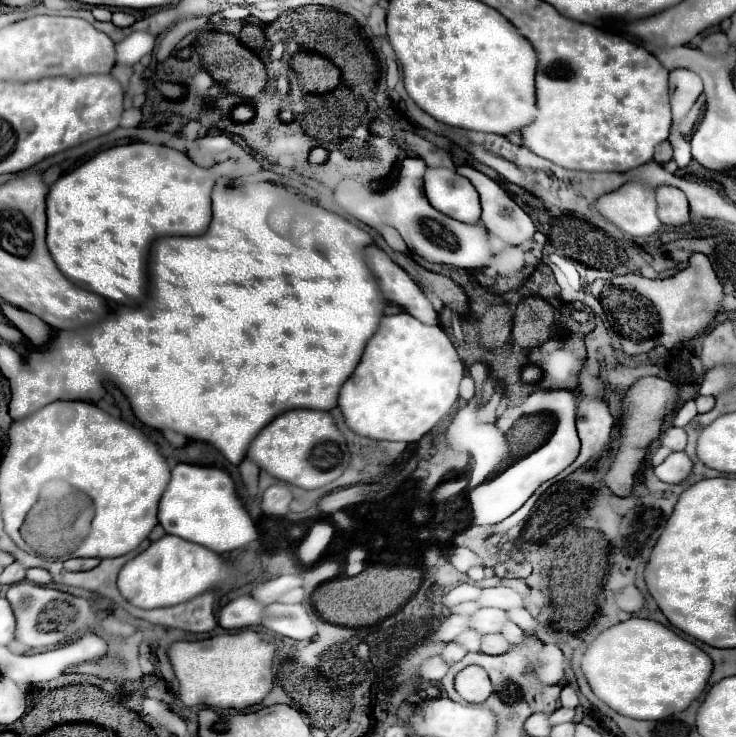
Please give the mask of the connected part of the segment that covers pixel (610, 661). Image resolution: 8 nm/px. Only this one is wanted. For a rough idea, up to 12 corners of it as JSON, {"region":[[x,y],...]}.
{"region":[[630,618],[582,672],[618,714],[664,720],[704,692],[712,660],[664,624]]}

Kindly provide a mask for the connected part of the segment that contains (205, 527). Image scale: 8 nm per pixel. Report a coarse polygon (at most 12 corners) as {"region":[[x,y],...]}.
{"region":[[178,464],[160,500],[166,534],[218,554],[258,538],[232,478]]}

